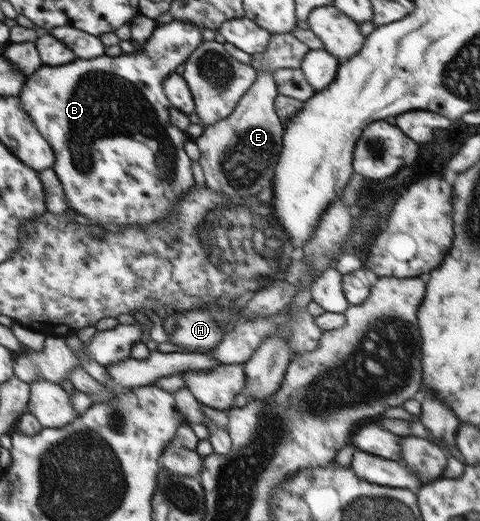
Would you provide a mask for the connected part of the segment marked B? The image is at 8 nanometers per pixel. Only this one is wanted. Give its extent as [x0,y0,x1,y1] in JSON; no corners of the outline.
[18,19,204,229]

